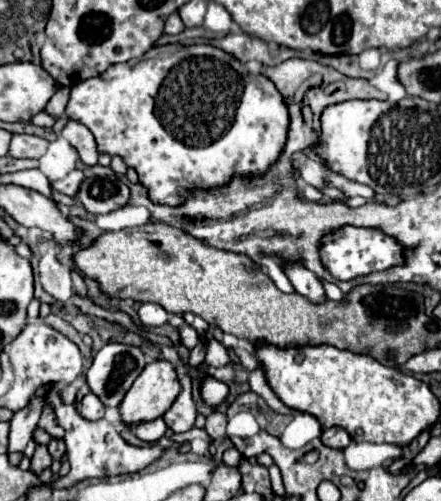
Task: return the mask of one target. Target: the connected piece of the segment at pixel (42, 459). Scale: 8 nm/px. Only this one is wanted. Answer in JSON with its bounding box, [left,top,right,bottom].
[31,446,51,474]

